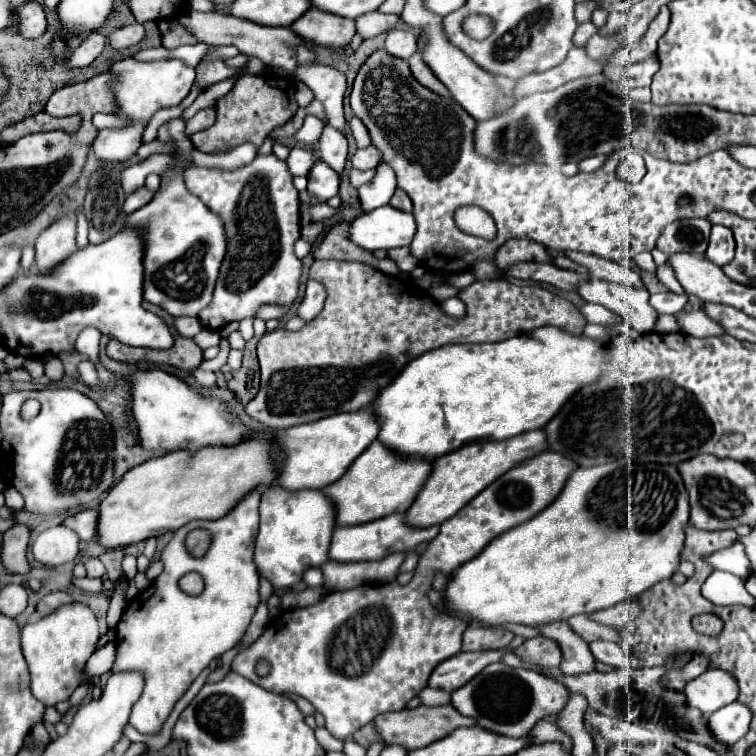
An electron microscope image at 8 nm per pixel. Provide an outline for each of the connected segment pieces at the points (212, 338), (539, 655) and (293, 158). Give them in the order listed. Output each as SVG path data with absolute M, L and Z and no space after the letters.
M204 329L194 336L193 340L202 350L204 350L218 345L221 340L221 335L218 331Z
M544 636L524 640L524 644L514 650L514 654L518 654L518 658L522 662L536 664L542 668L558 668L562 662L562 654L560 654L558 644L550 638L544 638Z
M292 148L286 162L294 176L306 176L310 172L310 168L316 164L316 154L306 148Z

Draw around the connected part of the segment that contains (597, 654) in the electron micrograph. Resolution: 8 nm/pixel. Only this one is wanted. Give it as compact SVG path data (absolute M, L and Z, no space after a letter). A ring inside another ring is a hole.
M596 640L590 644L590 650L596 660L612 666L612 668L626 668L628 666L628 656L616 642L606 642L606 640Z

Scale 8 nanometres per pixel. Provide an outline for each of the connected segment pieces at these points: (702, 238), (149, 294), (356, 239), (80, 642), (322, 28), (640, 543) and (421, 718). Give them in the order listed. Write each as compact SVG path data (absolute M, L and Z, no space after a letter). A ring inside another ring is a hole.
M686 218L666 226L660 238L656 240L656 248L668 254L676 252L698 252L704 254L708 248L710 222L704 218Z
M170 168L164 174L164 184L156 198L142 206L140 210L128 214L126 226L136 226L146 234L146 254L144 254L144 300L164 308L172 316L192 316L196 318L206 304L212 300L214 284L222 266L222 258L226 256L226 232L222 226L222 218L206 208L196 196L192 196L182 180L182 174L172 174Z
M382 206L368 214L360 214L350 228L352 242L372 252L378 248L390 250L410 246L414 234L416 234L414 216L392 206Z
M80 602L66 604L36 624L26 624L20 640L30 670L30 690L34 698L44 706L56 706L58 702L68 700L86 678L86 662L96 650L98 636L98 620L94 612Z
M314 6L304 16L300 16L290 28L304 40L310 40L318 46L336 48L344 48L346 44L350 44L352 36L356 34L354 20L338 18L336 14L326 14L324 10L318 10Z
M618 458L614 462L608 464L600 464L600 466L590 466L590 468L578 468L572 472L572 476L568 478L564 490L560 492L560 496L548 506L544 508L540 514L536 514L534 518L530 518L528 522L504 532L502 536L494 538L476 558L472 558L470 562L462 564L456 572L450 574L446 590L444 590L444 598L446 598L446 610L452 616L474 616L480 622L488 622L488 624L502 624L502 622L510 622L510 624L524 624L524 626L538 626L538 624L548 624L548 622L556 622L556 620L566 620L570 616L576 614L592 614L596 610L604 610L610 608L618 602L624 600L632 600L638 598L642 592L650 590L652 586L656 586L662 580L670 580L674 576L674 572L680 566L680 552L684 548L684 528L686 522L690 518L690 506L688 506L688 494L686 494L686 486L682 482L682 476L678 474L676 466L670 464L636 464L630 462L628 458Z
M452 704L446 706L418 706L418 708L404 708L398 712L386 712L386 714L378 714L378 718L374 718L374 728L380 734L380 738L384 740L384 744L400 744L408 750L416 750L416 748L424 748L444 736L448 736L450 732L454 732L460 726L474 726L474 718L466 718L462 714L458 714L458 710L454 710Z

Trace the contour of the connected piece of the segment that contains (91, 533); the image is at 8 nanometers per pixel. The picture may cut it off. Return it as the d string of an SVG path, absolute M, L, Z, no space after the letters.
M82 510L64 520L64 526L74 530L82 542L96 540L96 526L98 526L98 510Z

